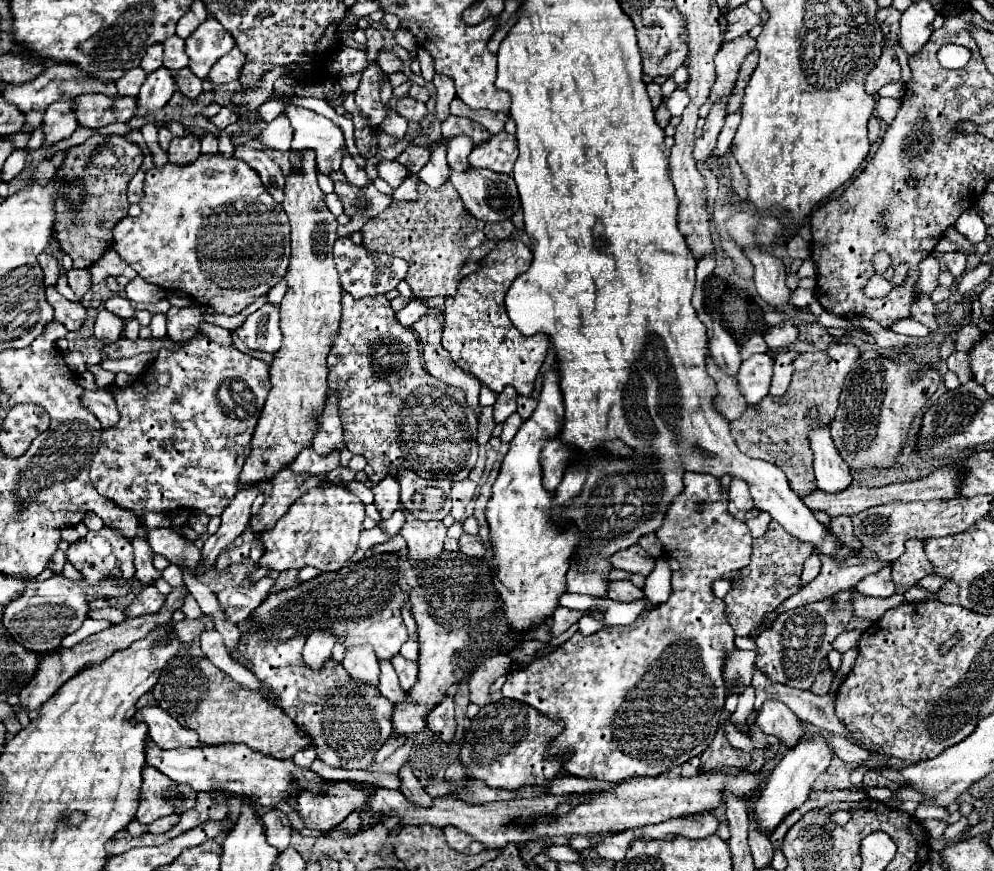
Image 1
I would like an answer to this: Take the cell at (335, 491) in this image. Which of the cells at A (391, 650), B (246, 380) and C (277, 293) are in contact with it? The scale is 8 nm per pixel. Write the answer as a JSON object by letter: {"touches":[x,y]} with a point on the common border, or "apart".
{"A":{"touches":[337,568]},"B":"apart","C":"apart"}

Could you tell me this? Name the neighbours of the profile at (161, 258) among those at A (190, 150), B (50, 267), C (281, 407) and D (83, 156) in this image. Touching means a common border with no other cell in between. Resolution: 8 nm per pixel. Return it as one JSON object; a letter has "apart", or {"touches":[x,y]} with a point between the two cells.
{"A":{"touches":[185,162]},"B":"apart","C":{"touches":[289,237]},"D":{"touches":[112,229]}}

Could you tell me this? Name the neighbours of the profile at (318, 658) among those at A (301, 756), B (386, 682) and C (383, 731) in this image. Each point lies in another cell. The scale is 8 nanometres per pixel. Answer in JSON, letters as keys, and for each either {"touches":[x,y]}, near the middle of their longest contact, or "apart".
{"A":"apart","B":"apart","C":{"touches":[307,664]}}

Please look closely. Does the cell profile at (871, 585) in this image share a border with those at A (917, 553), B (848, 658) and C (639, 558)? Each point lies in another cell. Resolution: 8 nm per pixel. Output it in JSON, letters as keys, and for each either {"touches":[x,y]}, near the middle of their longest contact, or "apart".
{"A":{"touches":[892,580]},"B":"apart","C":"apart"}

